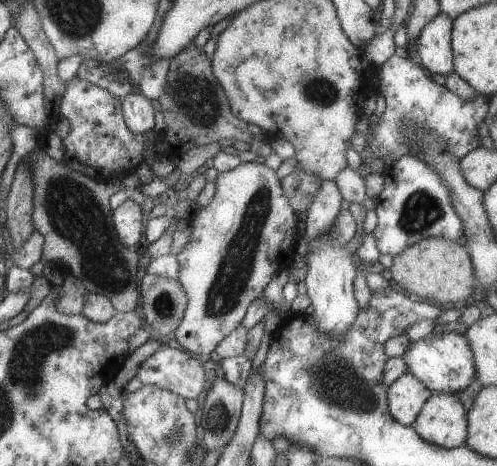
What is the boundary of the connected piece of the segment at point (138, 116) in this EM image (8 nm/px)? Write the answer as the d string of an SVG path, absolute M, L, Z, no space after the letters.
M132 93L122 100L122 116L133 133L143 135L155 127L153 106L141 94Z

